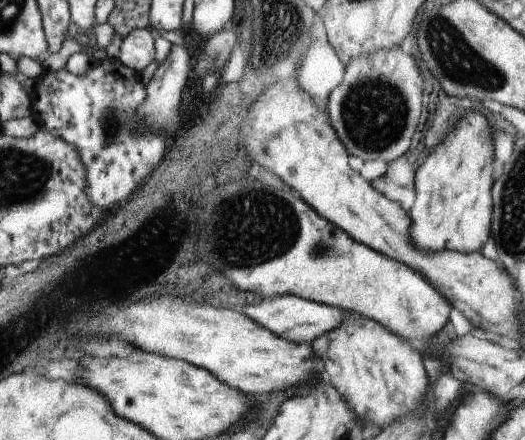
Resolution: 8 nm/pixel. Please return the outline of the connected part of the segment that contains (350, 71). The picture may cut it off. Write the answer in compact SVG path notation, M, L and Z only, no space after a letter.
M392 47L372 55L360 55L359 58L346 63L342 83L330 93L327 109L332 127L339 133L339 139L343 141L349 154L362 161L379 159L385 163L404 155L410 145L410 137L418 125L418 115L422 109L420 87L422 77L414 58L403 53L401 47Z

